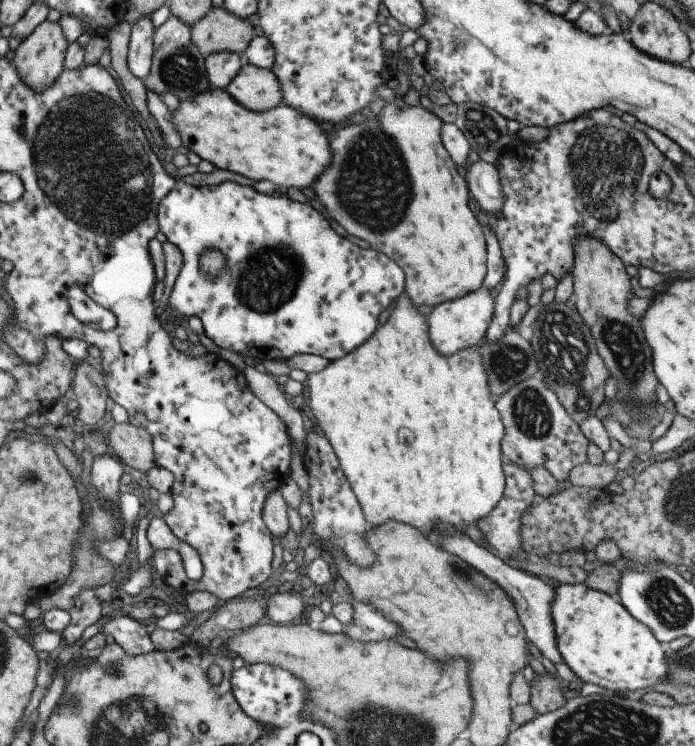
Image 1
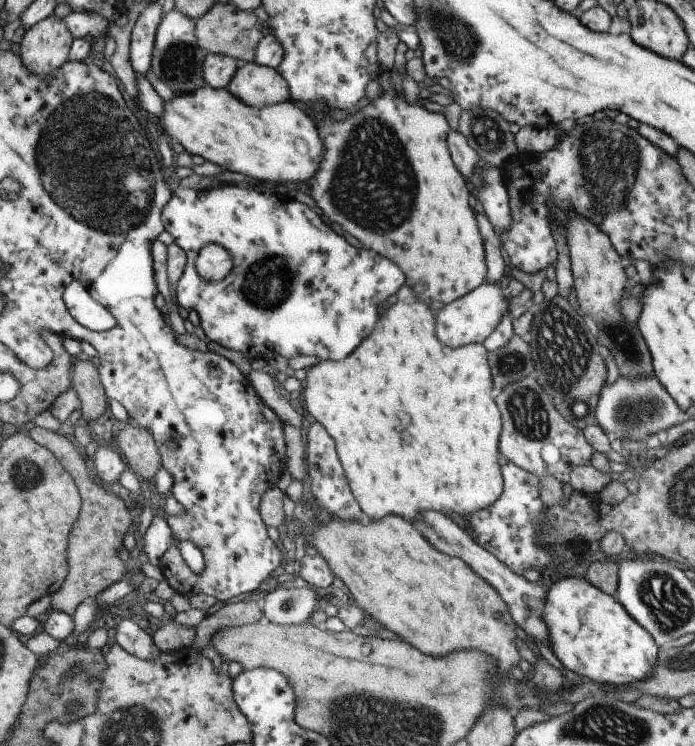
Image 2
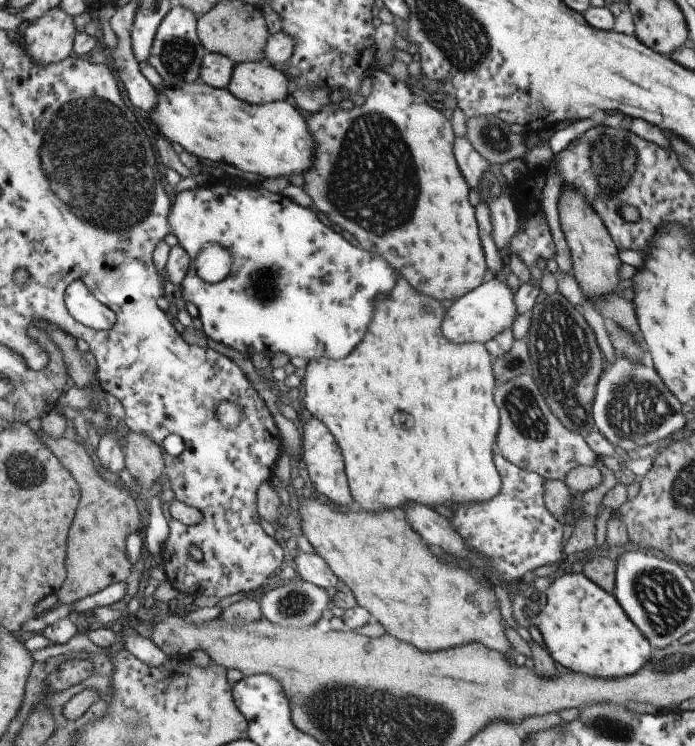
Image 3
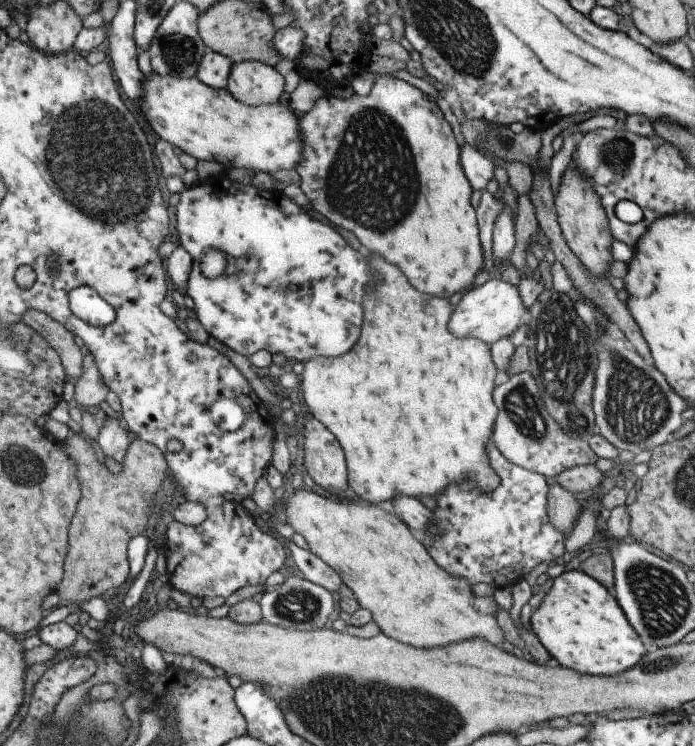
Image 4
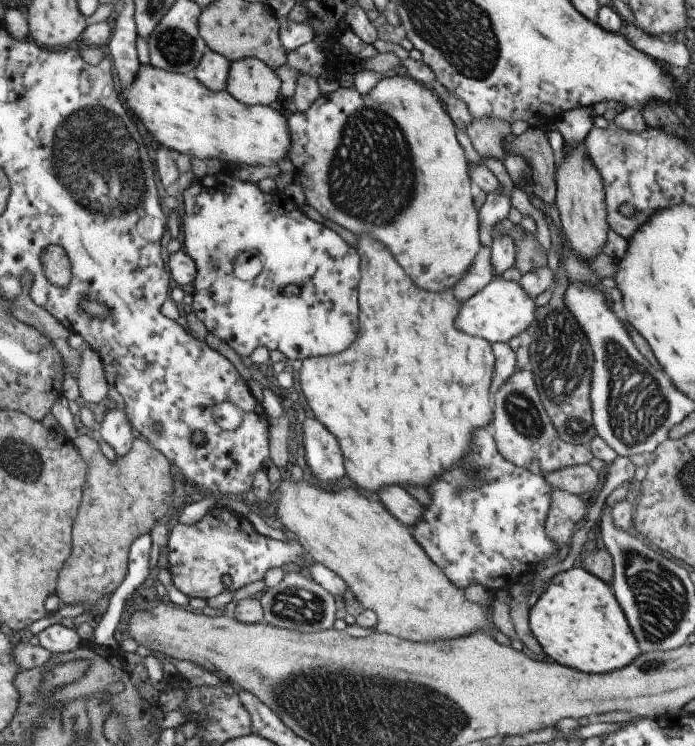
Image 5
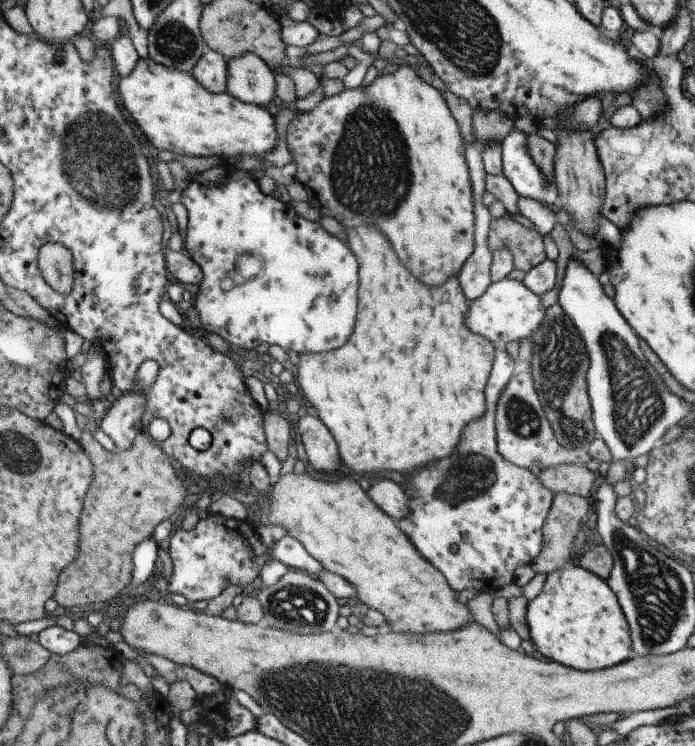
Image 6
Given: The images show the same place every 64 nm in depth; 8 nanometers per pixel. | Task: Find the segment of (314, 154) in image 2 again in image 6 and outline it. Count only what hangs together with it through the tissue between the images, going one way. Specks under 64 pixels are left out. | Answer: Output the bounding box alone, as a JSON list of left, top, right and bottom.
[118,58,278,156]

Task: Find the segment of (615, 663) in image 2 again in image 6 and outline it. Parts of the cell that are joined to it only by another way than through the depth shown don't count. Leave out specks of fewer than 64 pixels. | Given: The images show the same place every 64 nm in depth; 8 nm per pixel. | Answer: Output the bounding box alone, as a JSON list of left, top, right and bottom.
[526,562,635,671]

